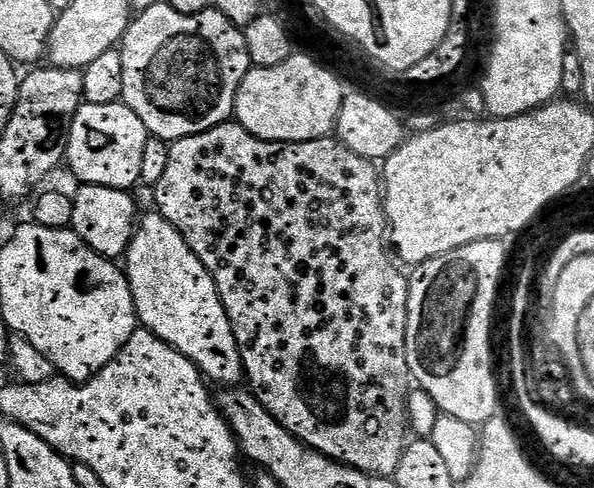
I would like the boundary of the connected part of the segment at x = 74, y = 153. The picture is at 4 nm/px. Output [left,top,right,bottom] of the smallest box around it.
[65,101,150,191]

